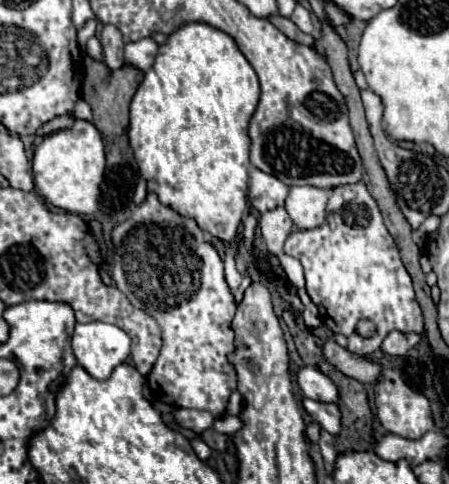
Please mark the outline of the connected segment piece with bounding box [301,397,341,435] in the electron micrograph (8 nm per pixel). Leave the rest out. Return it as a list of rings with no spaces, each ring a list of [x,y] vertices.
[[[303,397],[301,403],[305,411],[313,417],[313,421],[319,423],[325,431],[329,431],[331,435],[337,435],[341,431],[341,413],[335,403],[321,403],[307,397]]]

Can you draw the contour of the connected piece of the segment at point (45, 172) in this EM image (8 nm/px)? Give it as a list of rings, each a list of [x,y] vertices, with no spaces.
[[[75,119],[73,129],[61,129],[43,137],[33,155],[33,181],[43,199],[69,213],[91,215],[97,211],[99,185],[105,173],[105,151],[99,131],[91,121]]]

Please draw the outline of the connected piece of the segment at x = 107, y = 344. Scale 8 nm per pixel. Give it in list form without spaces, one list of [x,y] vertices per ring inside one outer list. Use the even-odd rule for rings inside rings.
[[[77,323],[73,333],[73,355],[93,377],[107,379],[111,371],[129,357],[129,335],[109,323]]]

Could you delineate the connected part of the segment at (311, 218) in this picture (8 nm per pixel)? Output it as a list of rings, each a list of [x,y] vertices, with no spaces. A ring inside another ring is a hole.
[[[311,185],[291,187],[285,199],[285,211],[299,229],[315,229],[325,221],[327,199],[329,199],[327,189]]]

